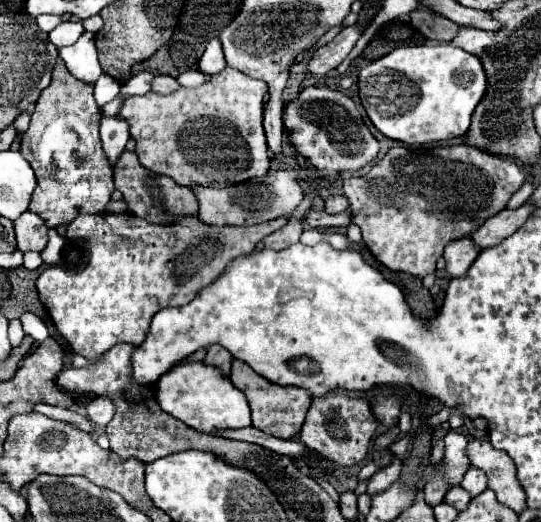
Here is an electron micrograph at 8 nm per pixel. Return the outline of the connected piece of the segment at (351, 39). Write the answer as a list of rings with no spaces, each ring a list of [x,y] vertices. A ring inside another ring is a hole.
[[[355,24],[343,28],[327,46],[319,48],[315,52],[315,56],[307,64],[305,62],[293,64],[291,72],[299,74],[299,72],[309,70],[309,72],[313,72],[317,76],[325,76],[329,70],[337,68],[349,56],[349,52],[353,50],[353,46],[359,40],[359,36],[361,36],[361,30]]]

